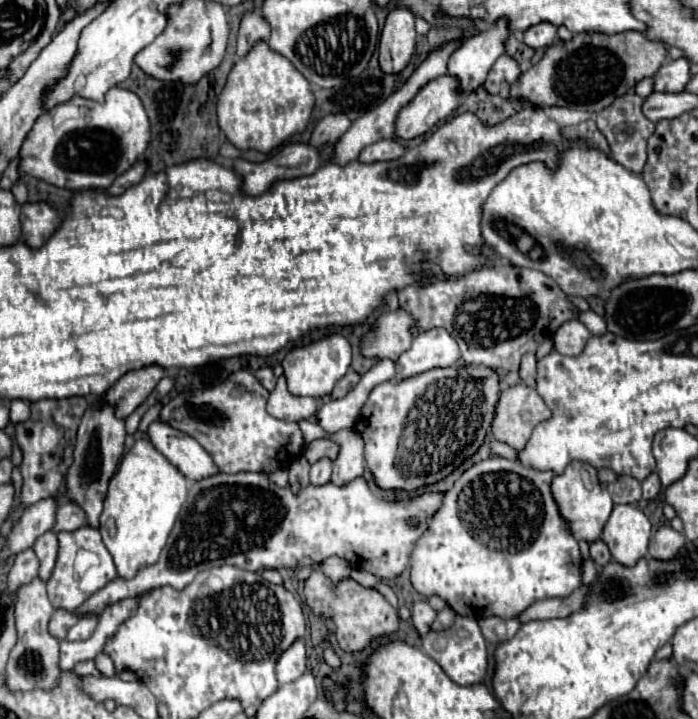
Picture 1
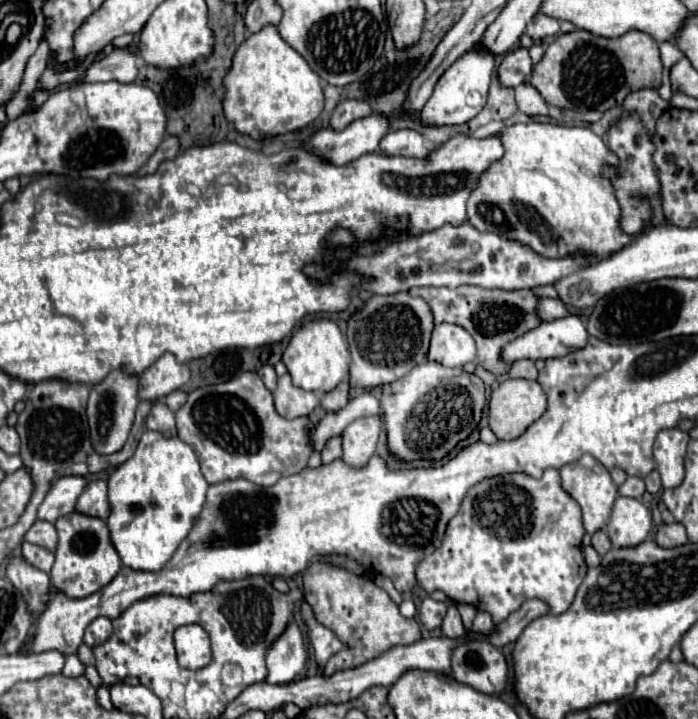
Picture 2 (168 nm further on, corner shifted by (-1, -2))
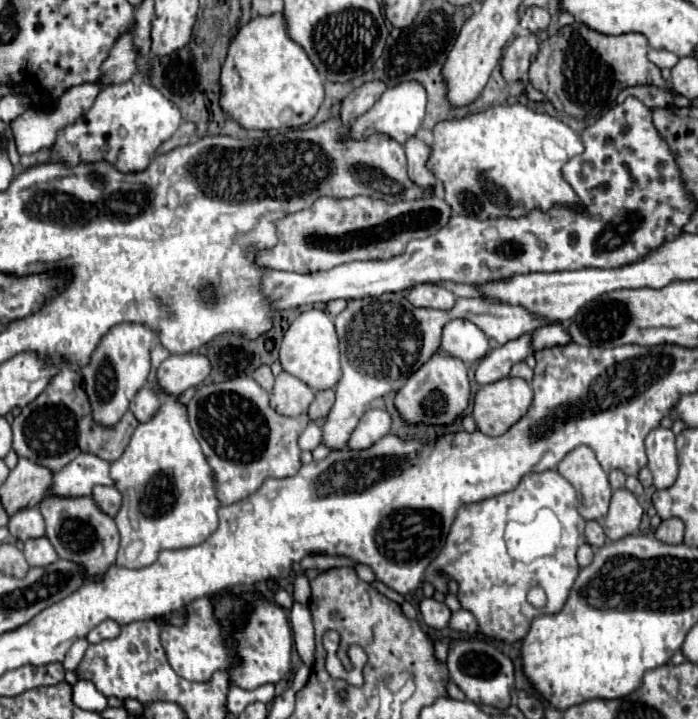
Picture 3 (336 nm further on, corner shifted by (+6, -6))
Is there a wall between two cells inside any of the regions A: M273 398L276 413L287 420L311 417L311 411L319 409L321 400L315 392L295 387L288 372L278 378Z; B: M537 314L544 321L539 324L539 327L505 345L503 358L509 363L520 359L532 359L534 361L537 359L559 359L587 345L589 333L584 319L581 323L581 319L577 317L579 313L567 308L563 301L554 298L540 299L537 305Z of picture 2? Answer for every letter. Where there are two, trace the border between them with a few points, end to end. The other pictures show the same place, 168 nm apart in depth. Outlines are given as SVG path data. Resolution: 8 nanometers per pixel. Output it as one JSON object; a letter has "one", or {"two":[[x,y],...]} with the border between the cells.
{"A":"one","B":{"two":[[573,313],[558,318],[544,321]]}}

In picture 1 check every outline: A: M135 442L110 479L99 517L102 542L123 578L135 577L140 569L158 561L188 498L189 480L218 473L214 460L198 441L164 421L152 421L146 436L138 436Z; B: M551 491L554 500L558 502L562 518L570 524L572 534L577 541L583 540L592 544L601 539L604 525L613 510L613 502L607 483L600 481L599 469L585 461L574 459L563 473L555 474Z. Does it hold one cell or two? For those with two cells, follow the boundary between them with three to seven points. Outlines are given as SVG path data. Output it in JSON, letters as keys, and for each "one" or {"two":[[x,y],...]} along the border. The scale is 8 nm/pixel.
{"A":{"two":[[145,436],[167,458],[189,479]]},"B":"one"}

